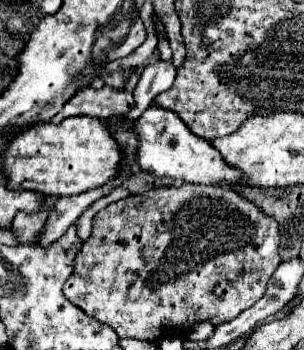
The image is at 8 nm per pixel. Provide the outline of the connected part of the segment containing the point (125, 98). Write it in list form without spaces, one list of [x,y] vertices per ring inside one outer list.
[[[111,87],[103,89],[81,89],[65,107],[53,117],[53,123],[59,123],[71,115],[89,113],[91,117],[109,117],[109,115],[125,115],[133,107],[133,93],[131,91],[115,91]]]

